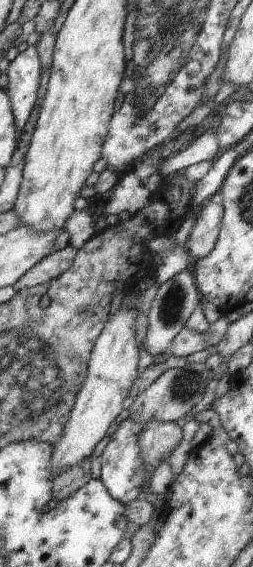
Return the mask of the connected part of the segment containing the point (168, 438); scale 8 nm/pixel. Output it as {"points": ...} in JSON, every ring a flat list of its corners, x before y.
{"points":[[150,421,138,432,138,444,144,464,147,466,147,480,160,464,160,460,167,460,182,440,182,427,174,421]]}

